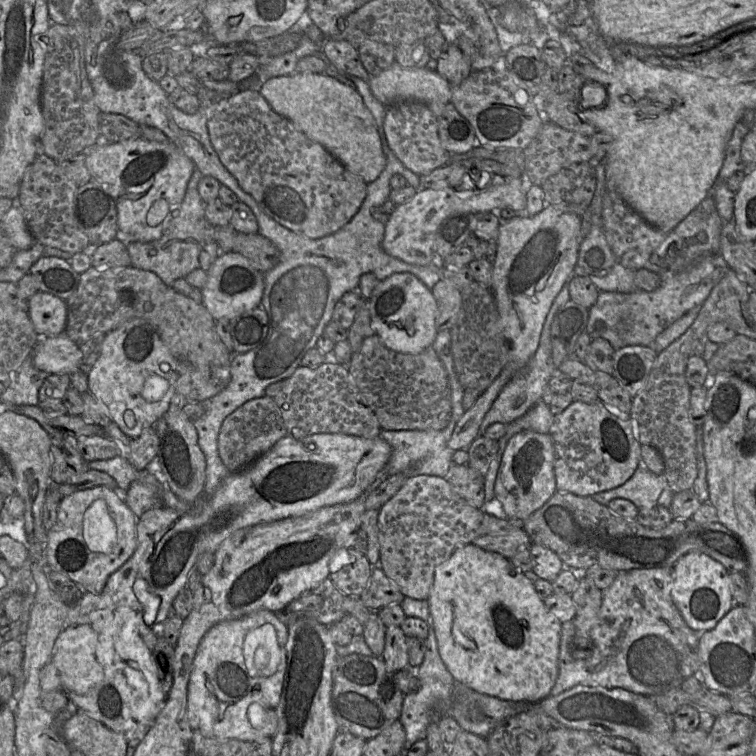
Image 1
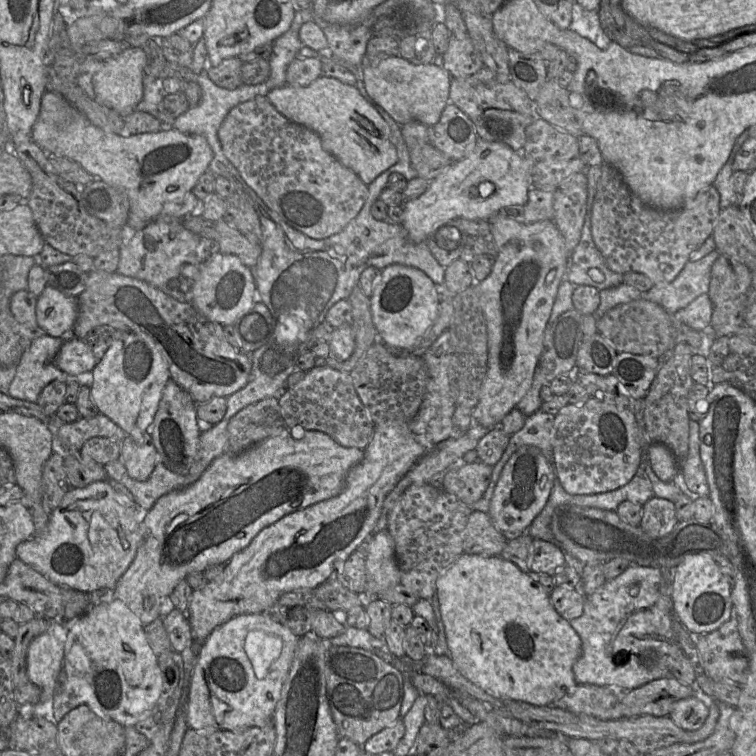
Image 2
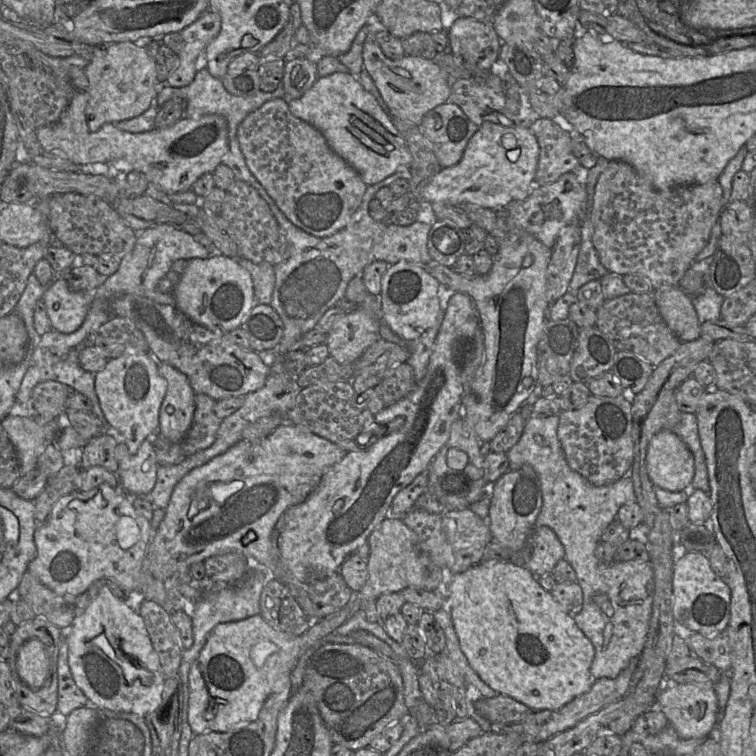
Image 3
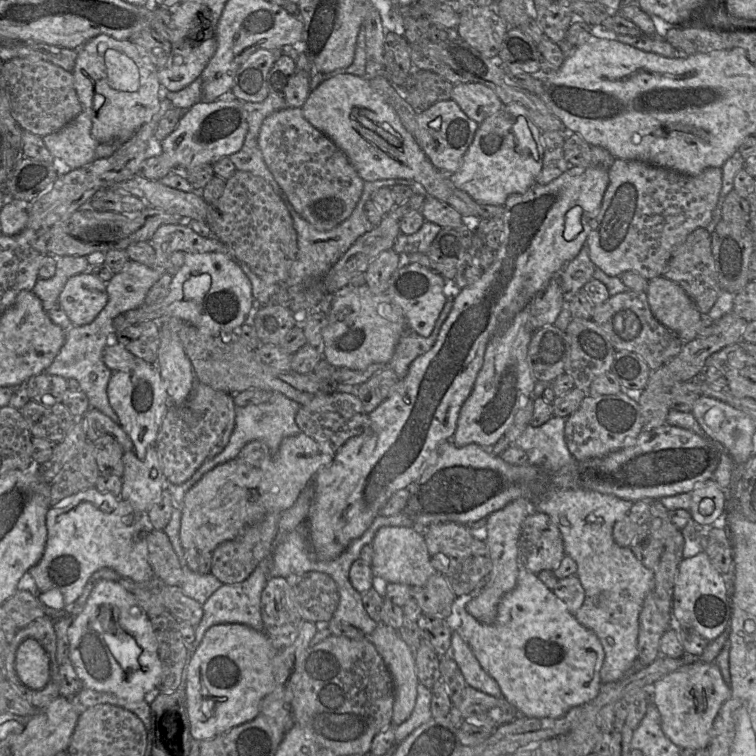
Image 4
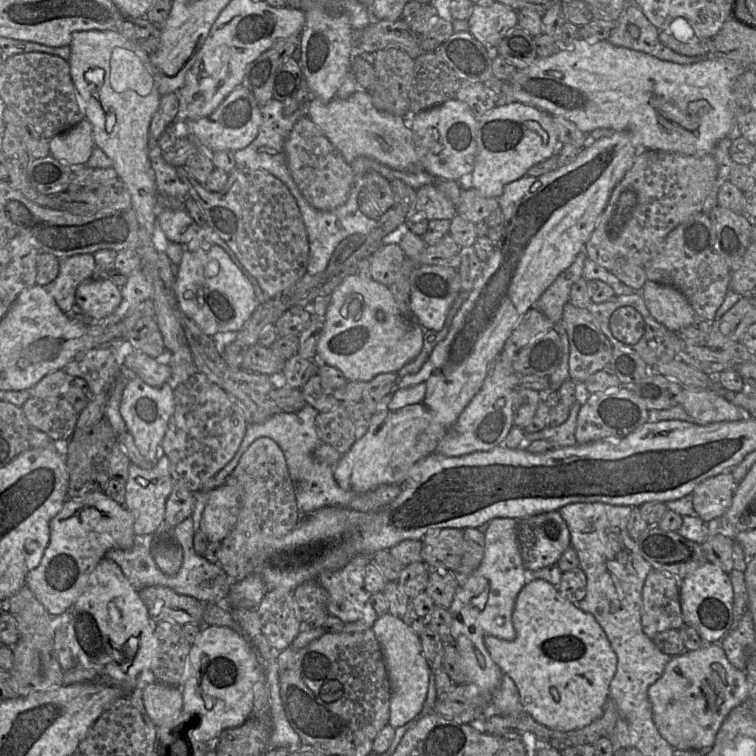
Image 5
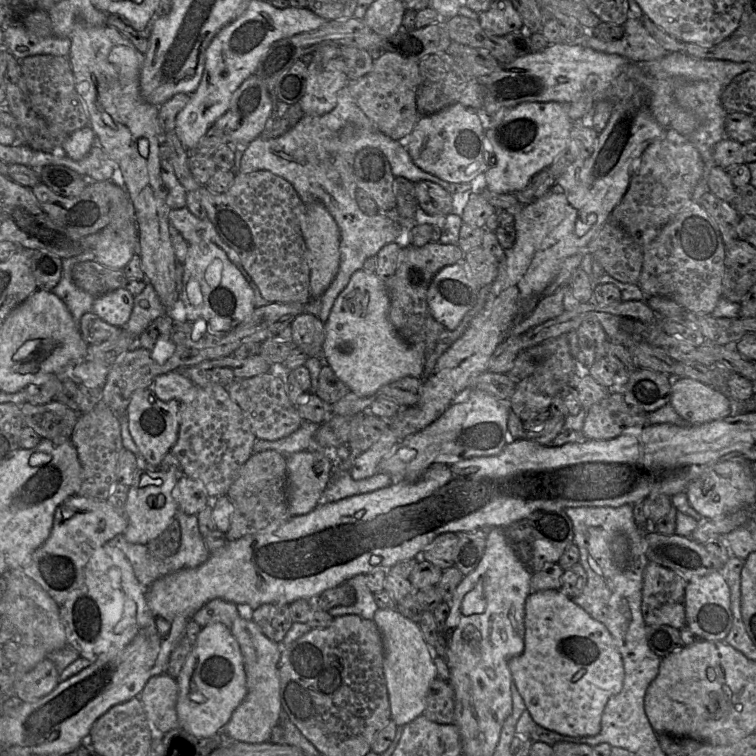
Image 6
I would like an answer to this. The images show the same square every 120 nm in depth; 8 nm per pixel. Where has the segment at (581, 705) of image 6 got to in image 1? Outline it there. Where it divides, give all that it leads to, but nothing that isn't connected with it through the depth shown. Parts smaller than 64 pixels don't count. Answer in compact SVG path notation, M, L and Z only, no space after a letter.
M472 543L457 548L435 569L427 601L439 654L455 681L514 703L538 703L550 696L559 672L562 624L545 607L533 579L517 570L509 559Z

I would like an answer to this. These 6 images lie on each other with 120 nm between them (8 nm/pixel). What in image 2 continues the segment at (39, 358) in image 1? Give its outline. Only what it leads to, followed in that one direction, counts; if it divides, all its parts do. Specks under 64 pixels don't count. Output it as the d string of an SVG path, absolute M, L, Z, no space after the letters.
M74 337L63 343L55 363L65 373L76 376L93 371L98 362L84 341Z

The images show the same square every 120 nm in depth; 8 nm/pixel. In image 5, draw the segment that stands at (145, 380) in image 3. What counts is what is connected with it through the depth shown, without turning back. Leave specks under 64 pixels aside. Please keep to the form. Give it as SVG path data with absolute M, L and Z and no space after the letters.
M139 377L131 379L125 386L120 402L120 414L127 431L133 436L135 445L149 462L157 460L157 450L161 446L174 413L174 390L168 383L152 387Z

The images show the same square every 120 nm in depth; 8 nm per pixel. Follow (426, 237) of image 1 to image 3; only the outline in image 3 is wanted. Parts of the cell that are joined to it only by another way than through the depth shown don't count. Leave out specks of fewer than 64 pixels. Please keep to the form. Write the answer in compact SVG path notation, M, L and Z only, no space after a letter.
M484 122L468 141L461 160L454 166L442 168L422 190L419 201L432 205L450 204L458 206L471 203L483 208L504 207L511 202L524 201L534 186L539 158L539 144L529 128L503 126L494 122Z

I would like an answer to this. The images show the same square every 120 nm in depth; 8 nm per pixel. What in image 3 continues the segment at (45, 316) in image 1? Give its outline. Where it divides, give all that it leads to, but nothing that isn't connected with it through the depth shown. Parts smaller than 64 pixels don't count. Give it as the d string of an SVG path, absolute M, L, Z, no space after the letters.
M65 278L50 283L42 297L52 329L69 334L82 325L94 299L94 291L73 291Z

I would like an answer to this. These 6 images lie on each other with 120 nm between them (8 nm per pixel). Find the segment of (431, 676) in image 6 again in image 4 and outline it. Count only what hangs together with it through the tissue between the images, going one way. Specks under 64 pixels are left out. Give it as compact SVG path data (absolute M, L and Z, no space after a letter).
M378 623L369 638L383 658L394 682L392 723L398 726L410 717L416 703L419 681L415 653L402 640L398 630L383 623Z

